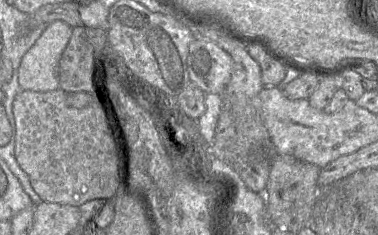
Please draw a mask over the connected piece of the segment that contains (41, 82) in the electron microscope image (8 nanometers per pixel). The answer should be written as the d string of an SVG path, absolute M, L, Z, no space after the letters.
M61 21L52 22L43 30L18 67L21 91L59 89L59 61L71 34L72 28Z

